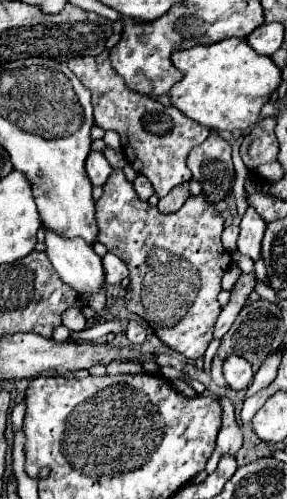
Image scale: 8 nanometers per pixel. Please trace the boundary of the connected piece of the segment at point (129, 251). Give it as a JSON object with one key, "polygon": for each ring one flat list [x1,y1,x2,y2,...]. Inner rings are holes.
{"polygon":[[113,171,113,175,111,175,111,177,107,179,107,183,103,185,103,197,95,203,95,221,97,221,97,227,99,227,97,241,103,243,113,255,117,255,119,259,123,259,125,265,129,267,129,279,131,279,131,283,129,283,127,293,125,293,127,309,129,309,131,313,139,315,141,319,145,319,147,325,155,331,155,335,157,335,169,349,173,349,173,351,185,355,187,359,199,359,199,357,203,357,205,349,209,347,209,343,211,343,211,339,213,339,215,319,217,319,217,315,219,315,219,311,221,311,221,307,219,307,219,303,217,303,217,295,219,295,219,291,221,291,221,277,223,277,223,273,225,273,225,271,229,269,229,265,231,265,231,255,223,255,225,249,223,249,223,245,221,245,221,233,223,233,223,229,225,229,225,225,223,225,225,221,223,221,223,217,215,211,215,205,211,205,211,203,205,199,205,195,195,195,195,197,189,197,189,199,183,203,183,207,181,207,179,211,169,213,169,215,163,215,163,213,157,211,157,207,151,209,151,205,149,205,147,201,141,201,141,199,137,197,133,185,125,179,123,171]]}

